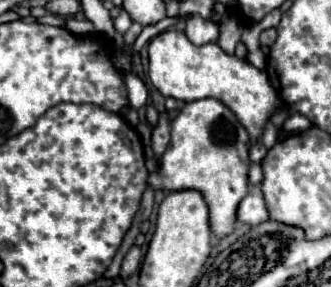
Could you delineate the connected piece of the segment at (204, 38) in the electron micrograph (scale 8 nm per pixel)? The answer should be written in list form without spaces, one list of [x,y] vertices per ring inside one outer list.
[[[189,17],[185,23],[185,35],[195,45],[217,43],[219,41],[219,27],[211,19],[203,17]]]

